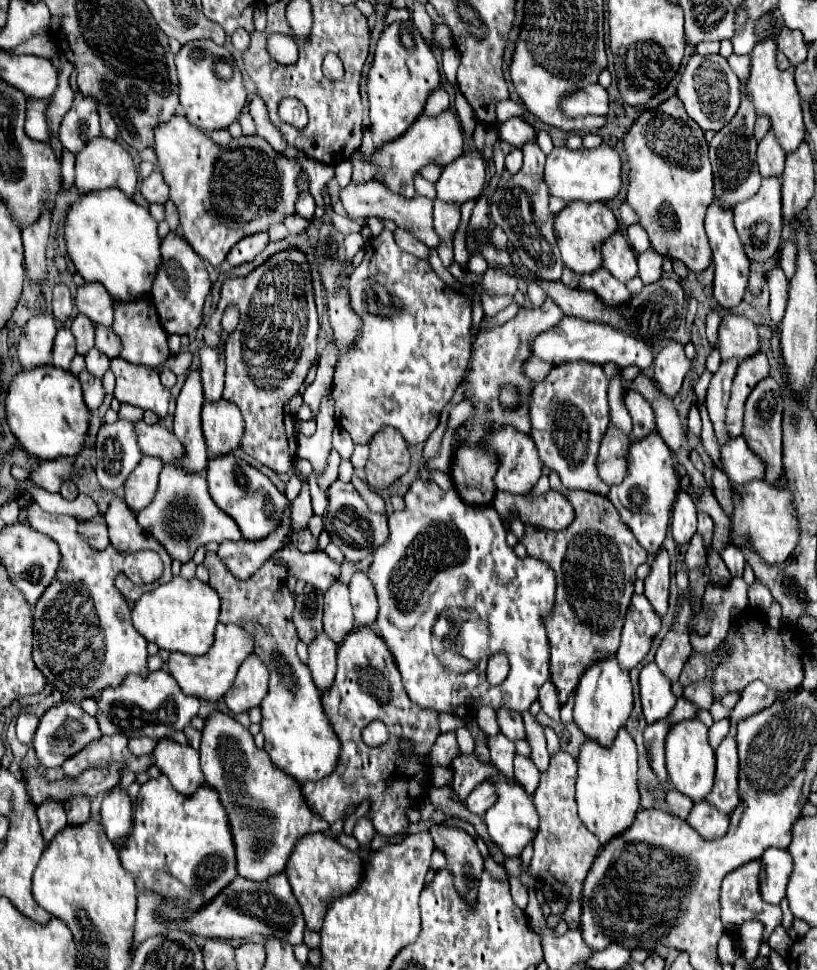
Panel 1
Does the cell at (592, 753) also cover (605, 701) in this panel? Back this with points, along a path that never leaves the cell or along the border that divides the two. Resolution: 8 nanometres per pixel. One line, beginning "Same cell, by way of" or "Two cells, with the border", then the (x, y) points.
Two cells, with the border (587, 737), (600, 743), (601, 747), (611, 747), (620, 728), (625, 727)

